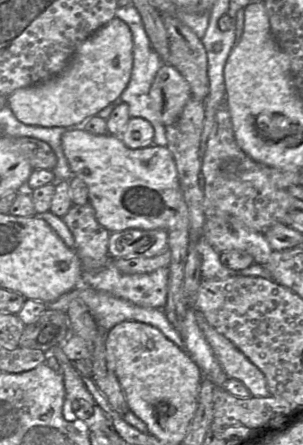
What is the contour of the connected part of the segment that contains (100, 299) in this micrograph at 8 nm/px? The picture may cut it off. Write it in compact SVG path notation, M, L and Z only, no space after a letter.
M80 285L70 292L63 294L58 299L45 304L48 309L59 310L67 313L69 304L73 299L83 300L91 315L95 319L98 327L107 332L115 325L123 321L136 321L145 323L159 329L167 339L172 341L178 348L183 348L188 353L180 333L169 323L163 310L161 309L138 306L127 300L115 297L105 291L96 290L84 285Z

